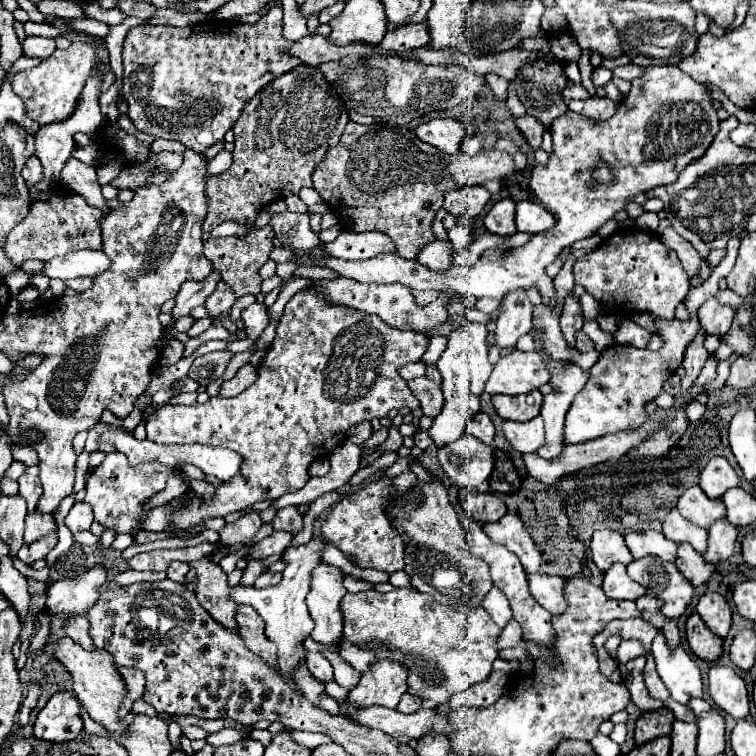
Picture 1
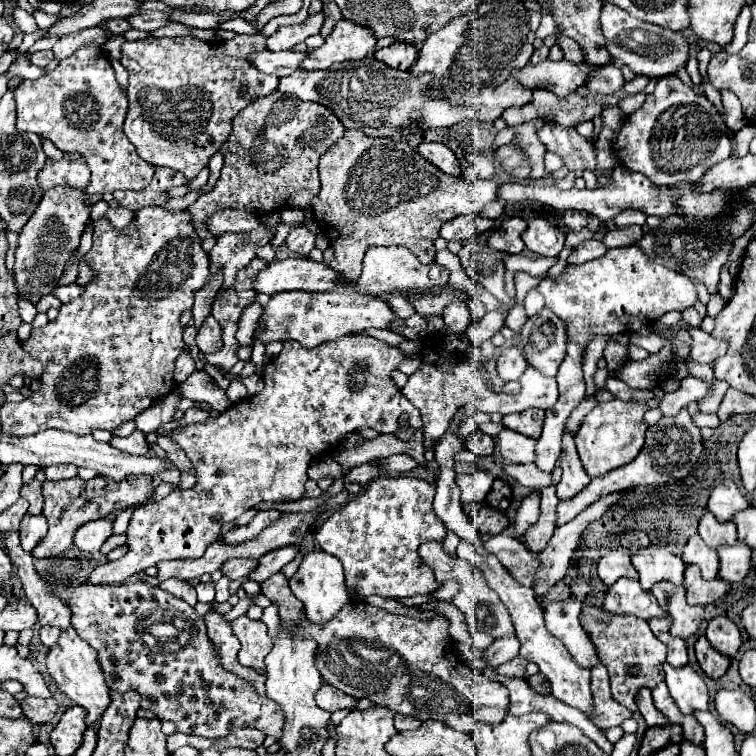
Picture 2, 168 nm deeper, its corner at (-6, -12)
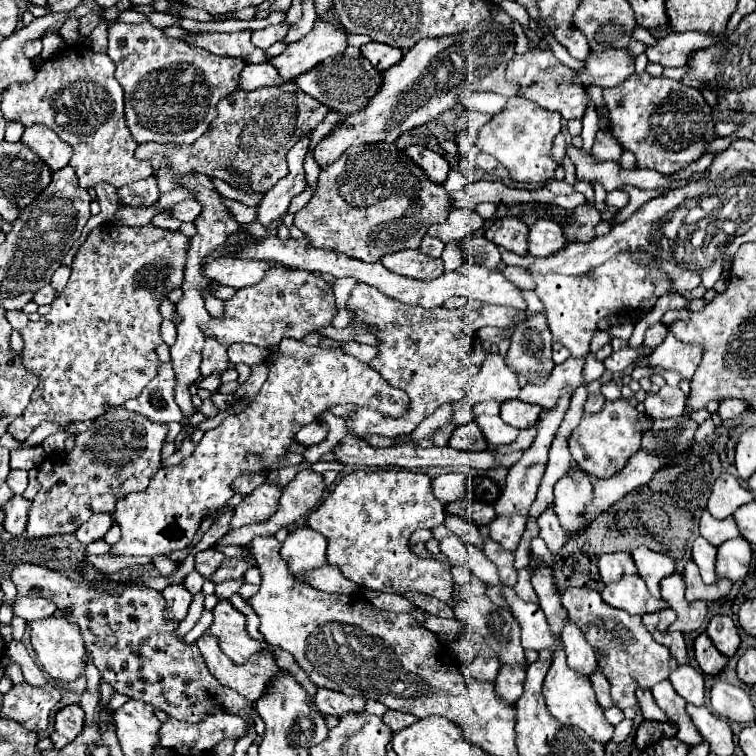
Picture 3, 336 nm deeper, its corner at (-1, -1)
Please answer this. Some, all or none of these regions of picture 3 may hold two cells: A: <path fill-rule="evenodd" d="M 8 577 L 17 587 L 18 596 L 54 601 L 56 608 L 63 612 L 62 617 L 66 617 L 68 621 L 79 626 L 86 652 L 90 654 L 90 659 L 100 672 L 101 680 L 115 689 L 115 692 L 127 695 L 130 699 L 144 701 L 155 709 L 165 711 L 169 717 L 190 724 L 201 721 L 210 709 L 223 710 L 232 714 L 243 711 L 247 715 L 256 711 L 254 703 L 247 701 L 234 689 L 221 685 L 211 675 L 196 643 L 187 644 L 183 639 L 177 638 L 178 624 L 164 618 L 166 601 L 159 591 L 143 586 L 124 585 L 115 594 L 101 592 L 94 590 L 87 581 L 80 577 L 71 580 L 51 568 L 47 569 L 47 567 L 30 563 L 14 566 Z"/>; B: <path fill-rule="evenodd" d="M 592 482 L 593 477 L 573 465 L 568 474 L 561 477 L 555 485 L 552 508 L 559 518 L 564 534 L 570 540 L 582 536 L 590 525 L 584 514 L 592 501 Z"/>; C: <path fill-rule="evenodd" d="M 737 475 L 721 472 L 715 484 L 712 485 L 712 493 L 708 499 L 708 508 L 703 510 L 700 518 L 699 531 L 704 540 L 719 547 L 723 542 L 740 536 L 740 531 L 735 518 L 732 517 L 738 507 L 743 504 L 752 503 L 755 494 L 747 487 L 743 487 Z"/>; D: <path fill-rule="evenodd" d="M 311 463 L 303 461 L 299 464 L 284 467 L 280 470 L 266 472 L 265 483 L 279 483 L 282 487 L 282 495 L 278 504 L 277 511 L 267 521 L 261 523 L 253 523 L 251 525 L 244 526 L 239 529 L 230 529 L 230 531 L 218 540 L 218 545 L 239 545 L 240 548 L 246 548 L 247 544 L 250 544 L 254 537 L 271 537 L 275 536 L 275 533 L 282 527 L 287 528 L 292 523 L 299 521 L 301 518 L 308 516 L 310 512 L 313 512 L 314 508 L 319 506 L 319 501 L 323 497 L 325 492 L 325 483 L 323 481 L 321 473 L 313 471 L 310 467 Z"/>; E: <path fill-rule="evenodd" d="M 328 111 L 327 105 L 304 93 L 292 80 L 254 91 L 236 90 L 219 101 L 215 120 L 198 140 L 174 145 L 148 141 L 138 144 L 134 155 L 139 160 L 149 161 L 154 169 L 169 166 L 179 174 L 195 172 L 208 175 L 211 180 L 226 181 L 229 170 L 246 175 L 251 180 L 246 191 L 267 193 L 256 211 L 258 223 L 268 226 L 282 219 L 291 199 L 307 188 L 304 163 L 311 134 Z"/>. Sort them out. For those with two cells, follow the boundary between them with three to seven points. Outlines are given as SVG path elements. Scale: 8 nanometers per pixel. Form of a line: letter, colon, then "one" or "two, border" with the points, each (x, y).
A: one
B: one
C: two, border (708, 508), (716, 518), (731, 516)
D: two, border (310, 468), (301, 470), (282, 488)
E: two, border (310, 135), (303, 136), (286, 152), (287, 173), (266, 192)

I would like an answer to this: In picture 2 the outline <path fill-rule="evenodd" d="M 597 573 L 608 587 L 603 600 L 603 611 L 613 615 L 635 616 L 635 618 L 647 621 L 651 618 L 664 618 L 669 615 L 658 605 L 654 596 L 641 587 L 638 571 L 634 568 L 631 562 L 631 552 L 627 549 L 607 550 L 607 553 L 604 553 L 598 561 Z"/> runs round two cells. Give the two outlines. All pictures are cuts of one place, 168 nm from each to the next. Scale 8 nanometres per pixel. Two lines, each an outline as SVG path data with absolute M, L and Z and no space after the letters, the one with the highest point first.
M624 548L607 550L598 561L597 573L607 587L619 578L639 579L638 571L631 562L631 552Z
M627 577L619 578L608 587L602 609L609 614L635 616L647 621L669 615L649 591L644 591L639 579Z

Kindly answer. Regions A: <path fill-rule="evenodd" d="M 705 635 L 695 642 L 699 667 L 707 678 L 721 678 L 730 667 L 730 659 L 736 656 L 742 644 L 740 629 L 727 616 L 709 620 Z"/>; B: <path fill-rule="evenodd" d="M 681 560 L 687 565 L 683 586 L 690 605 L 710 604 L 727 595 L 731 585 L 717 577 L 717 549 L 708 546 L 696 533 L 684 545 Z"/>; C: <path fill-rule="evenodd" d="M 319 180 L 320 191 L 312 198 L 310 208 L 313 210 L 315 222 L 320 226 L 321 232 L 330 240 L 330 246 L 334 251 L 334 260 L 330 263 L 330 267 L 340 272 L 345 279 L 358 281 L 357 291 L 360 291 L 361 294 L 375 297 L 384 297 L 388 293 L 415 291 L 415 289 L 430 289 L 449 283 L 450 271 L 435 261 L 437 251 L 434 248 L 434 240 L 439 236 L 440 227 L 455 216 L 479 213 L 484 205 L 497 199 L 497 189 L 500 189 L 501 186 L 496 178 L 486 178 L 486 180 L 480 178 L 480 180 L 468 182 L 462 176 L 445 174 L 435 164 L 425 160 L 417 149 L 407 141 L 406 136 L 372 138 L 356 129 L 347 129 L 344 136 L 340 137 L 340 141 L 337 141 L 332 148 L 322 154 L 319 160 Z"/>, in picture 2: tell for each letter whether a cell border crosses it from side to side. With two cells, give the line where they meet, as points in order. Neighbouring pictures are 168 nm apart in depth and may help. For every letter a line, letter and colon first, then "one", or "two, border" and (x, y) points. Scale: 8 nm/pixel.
A: two, border (705, 635), (707, 641), (717, 651), (731, 658)
B: two, border (686, 564), (694, 563), (705, 579), (717, 577)
C: two, border (435, 261), (424, 264), (402, 245), (371, 245), (363, 255), (362, 268), (357, 280)

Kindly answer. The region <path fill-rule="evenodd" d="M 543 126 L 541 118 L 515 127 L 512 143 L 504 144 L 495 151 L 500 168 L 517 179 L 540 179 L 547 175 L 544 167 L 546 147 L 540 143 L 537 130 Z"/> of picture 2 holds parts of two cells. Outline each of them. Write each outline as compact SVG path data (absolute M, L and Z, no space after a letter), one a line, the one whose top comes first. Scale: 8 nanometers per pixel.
M541 118L526 122L521 126L515 127L515 136L512 139L514 146L519 147L524 151L525 155L528 155L530 166L532 167L529 178L532 180L540 179L547 175L544 167L544 155L546 147L540 143L539 137L537 137L537 130L543 126L543 120Z
M513 143L504 144L495 151L495 159L499 162L500 168L507 173L516 176L517 179L528 179L532 167L530 166L528 155Z

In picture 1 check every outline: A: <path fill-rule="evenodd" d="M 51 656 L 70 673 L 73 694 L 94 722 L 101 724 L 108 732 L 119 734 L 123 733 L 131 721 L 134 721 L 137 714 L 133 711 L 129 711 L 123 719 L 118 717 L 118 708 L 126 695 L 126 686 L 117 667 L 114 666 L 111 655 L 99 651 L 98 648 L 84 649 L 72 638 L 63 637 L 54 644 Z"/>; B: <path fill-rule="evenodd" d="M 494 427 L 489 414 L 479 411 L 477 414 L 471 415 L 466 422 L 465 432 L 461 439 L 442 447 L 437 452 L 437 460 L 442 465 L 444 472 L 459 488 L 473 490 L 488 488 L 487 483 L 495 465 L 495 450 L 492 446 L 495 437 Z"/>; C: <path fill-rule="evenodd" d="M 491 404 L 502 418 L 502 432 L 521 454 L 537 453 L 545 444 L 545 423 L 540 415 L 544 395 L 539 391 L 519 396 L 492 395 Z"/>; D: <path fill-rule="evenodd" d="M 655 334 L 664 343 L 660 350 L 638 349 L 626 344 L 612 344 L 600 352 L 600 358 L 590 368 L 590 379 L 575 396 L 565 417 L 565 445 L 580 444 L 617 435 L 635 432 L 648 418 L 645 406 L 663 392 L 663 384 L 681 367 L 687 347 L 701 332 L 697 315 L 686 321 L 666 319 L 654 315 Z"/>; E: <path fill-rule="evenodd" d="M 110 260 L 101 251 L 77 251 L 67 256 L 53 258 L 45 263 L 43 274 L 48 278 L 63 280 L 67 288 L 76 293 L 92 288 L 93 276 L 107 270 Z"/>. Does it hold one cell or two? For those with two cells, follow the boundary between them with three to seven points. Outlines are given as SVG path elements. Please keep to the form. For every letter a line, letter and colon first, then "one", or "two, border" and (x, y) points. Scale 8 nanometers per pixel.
A: one
B: two, border (465, 431), (468, 431), (484, 443), (491, 445)
C: two, border (539, 415), (525, 422), (511, 419), (503, 421)
D: one
E: two, border (92, 277), (78, 276), (64, 281)

